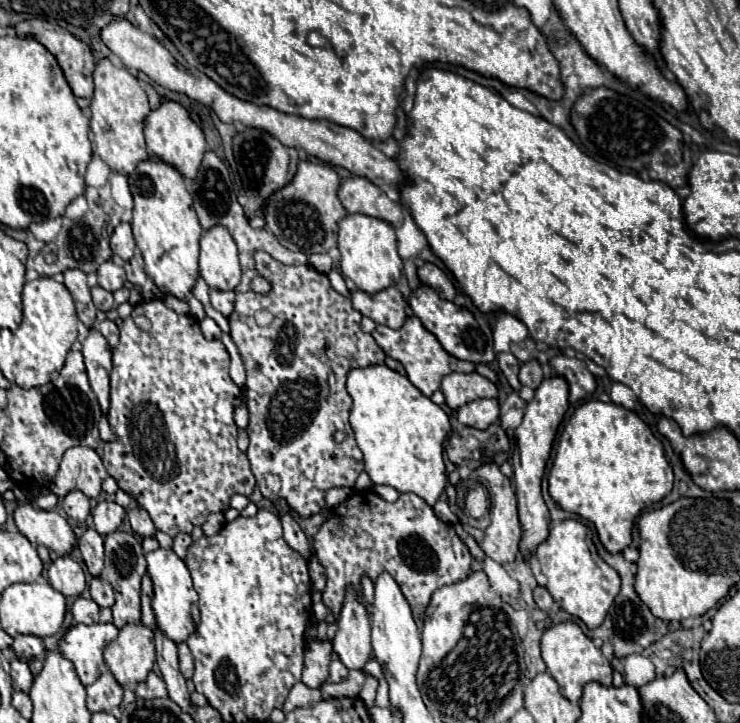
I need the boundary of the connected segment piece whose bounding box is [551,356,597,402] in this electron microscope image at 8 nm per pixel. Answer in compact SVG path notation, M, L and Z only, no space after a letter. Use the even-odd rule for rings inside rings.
M555 356L551 358L553 374L563 376L569 384L569 402L579 402L587 394L595 392L597 382L595 376L587 370L587 364L579 358L567 358L567 356Z

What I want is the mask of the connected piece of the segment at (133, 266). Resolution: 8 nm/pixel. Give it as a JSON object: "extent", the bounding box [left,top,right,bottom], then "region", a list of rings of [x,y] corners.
{"extent":[125,252,147,286],"region":[[[137,252],[131,260],[125,262],[125,272],[127,272],[127,280],[133,286],[145,286],[147,284],[147,274],[143,270],[143,258],[141,252]]]}

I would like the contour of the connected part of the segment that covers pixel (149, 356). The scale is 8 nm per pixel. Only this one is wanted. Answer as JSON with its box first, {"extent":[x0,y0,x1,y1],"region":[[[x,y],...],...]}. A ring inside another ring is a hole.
{"extent":[103,298,255,538],"region":[[[159,298],[137,304],[131,316],[119,322],[119,332],[121,340],[113,350],[111,408],[107,416],[117,440],[105,444],[103,464],[109,476],[117,480],[119,488],[147,510],[157,530],[171,538],[181,532],[191,534],[191,530],[201,526],[209,514],[225,512],[235,494],[249,498],[255,488],[255,476],[251,474],[247,454],[237,446],[233,402],[239,388],[229,376],[227,348],[223,342],[207,342],[197,318],[173,312]],[[139,314],[151,320],[153,326],[149,332],[135,326],[133,318]]]}

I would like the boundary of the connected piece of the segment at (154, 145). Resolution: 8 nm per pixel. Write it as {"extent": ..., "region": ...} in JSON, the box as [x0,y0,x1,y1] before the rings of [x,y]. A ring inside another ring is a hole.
{"extent":[145,102,207,180],"region":[[[161,102],[157,110],[153,110],[145,120],[145,140],[149,154],[157,160],[171,164],[181,176],[195,180],[195,174],[199,170],[199,162],[203,160],[203,154],[207,152],[205,136],[201,128],[189,118],[187,110],[177,102]]]}

